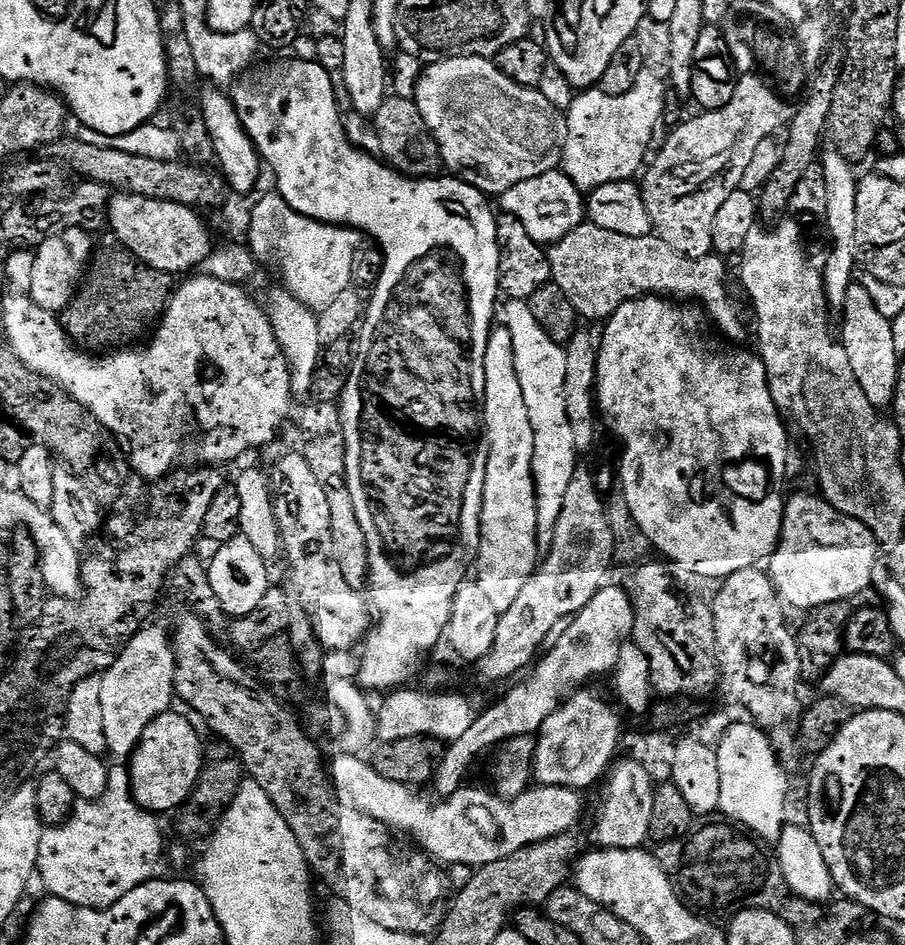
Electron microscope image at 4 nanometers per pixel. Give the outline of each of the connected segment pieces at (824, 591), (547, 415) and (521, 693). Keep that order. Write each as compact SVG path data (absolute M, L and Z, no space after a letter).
M800 492L797 496L787 497L780 544L770 557L772 585L776 587L781 600L789 609L797 608L798 611L804 612L803 614L834 602L855 601L855 596L860 596L867 588L873 587L876 569L882 560L882 548L876 543L870 529L862 522L834 510L834 506L830 506L827 500L816 496L807 496L806 493Z
M508 300L502 312L508 315L506 327L514 337L514 360L518 370L518 382L522 382L522 394L526 398L526 410L530 410L530 426L534 426L534 462L532 473L536 478L536 501L538 502L538 540L541 545L552 543L553 532L558 526L566 490L574 478L578 465L574 430L566 414L566 366L565 349L555 344L542 330L523 300Z
M616 586L602 589L568 625L564 633L559 633L560 641L549 650L548 657L544 661L541 659L531 669L532 677L524 685L518 685L493 708L486 709L484 713L481 711L470 730L459 733L457 740L447 745L444 760L434 777L434 785L441 792L441 797L452 796L462 787L476 756L482 755L487 748L495 749L514 736L535 737L546 718L559 710L569 694L587 685L584 684L587 680L604 676L607 672L609 675L615 669L620 649L629 643L636 630L636 610L632 597L625 589L623 592Z

